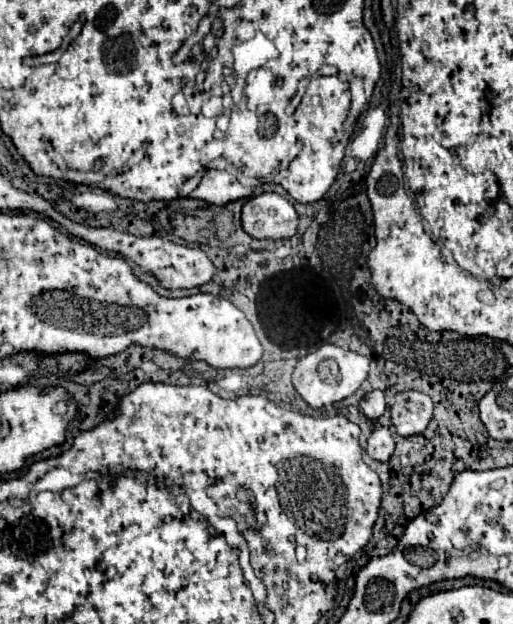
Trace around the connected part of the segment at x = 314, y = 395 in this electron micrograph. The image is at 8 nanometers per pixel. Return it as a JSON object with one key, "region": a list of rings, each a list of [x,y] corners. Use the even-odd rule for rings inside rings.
{"region":[[[326,344],[318,348],[316,352],[304,356],[298,360],[298,366],[292,374],[292,384],[296,392],[312,406],[312,408],[322,408],[326,404],[340,402],[348,396],[352,396],[366,380],[368,376],[368,358],[360,356],[348,348],[340,348],[334,344]]]}

